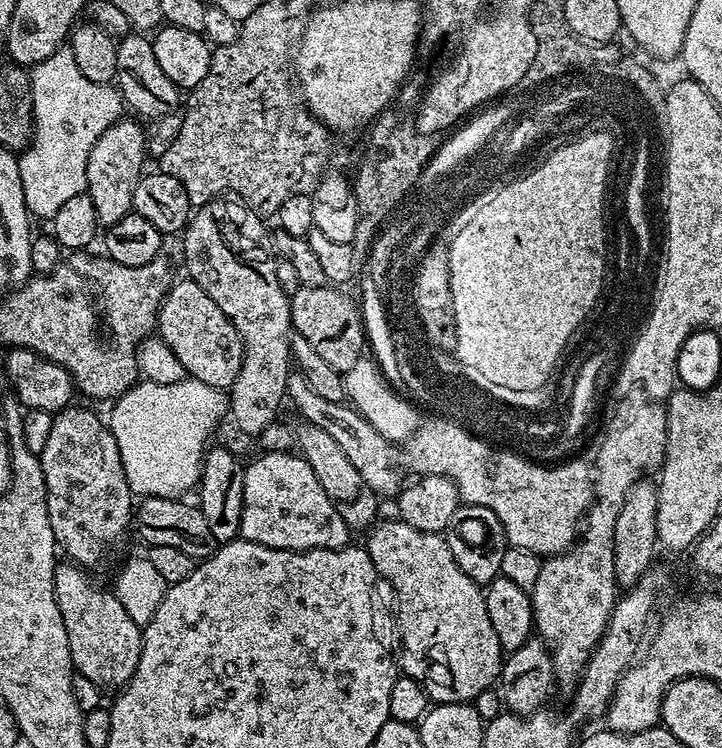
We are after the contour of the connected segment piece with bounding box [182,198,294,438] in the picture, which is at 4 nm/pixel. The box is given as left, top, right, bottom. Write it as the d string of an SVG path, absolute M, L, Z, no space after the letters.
M217 198L199 205L182 232L187 275L218 302L218 310L230 318L244 343L242 370L238 370L238 378L230 389L230 420L236 423L238 431L252 438L259 437L277 419L276 411L280 403L285 403L287 380L294 368L292 353L288 351L288 337L294 331L290 296L278 286L277 257L264 245L264 224L260 220L261 213L247 203L236 198Z

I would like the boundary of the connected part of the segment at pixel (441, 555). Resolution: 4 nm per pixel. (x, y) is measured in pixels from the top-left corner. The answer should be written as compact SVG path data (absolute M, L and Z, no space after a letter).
M399 518L391 519L381 519L375 525L377 528L369 534L366 547L376 567L377 577L383 583L385 580L396 595L400 644L404 647L399 660L403 675L414 678L433 705L476 702L492 683L497 683L502 667L502 649L490 624L485 593L481 585L462 574L458 562L454 562L454 554L450 554L447 539L441 533L414 530L414 526Z

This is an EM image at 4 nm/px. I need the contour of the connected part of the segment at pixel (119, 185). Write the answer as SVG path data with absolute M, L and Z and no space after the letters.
M121 118L111 124L106 134L94 142L94 150L90 150L90 158L86 162L86 193L94 202L99 223L106 228L117 224L133 209L132 200L137 182L146 172L144 160L148 151L148 136L140 129L141 121L133 119Z

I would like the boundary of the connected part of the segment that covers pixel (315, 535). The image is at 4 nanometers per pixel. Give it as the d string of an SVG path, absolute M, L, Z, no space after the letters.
M271 450L263 453L248 469L243 469L242 475L244 485L242 486L242 522L240 523L239 539L249 540L250 542L258 542L258 546L270 546L278 550L286 550L287 552L308 552L312 548L343 548L349 543L348 532L350 526L342 518L342 514L338 514L338 510L334 510L334 502L330 502L330 498L326 498L326 490L322 490L322 482L318 482L318 478L314 474L314 470L310 470L310 466L305 462L303 455L295 454L291 451L273 452Z

